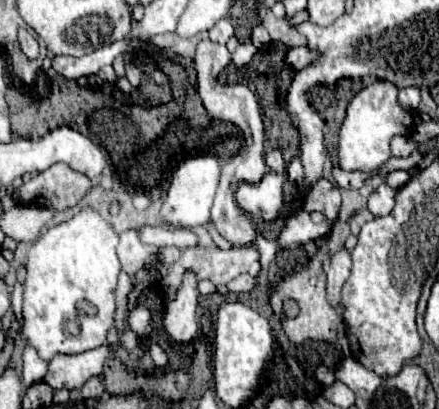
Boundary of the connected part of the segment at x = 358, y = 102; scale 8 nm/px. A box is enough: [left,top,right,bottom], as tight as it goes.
[339,80,413,170]

